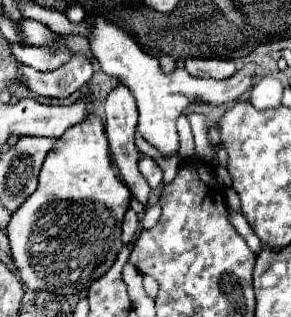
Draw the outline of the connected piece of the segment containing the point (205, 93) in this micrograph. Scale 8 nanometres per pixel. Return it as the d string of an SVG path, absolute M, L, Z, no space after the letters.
M89 17L89 19L95 25L95 33L89 37L95 59L99 61L101 69L107 75L119 77L119 81L131 89L139 109L137 129L143 135L143 139L151 147L155 147L165 159L177 155L179 137L177 137L175 121L191 103L201 101L201 103L223 105L227 101L239 99L255 85L255 71L257 71L255 63L247 63L243 69L239 69L235 75L227 79L197 79L185 73L183 67L177 67L173 73L163 73L157 59L147 55L123 29L119 29L113 23L107 23L101 17Z

